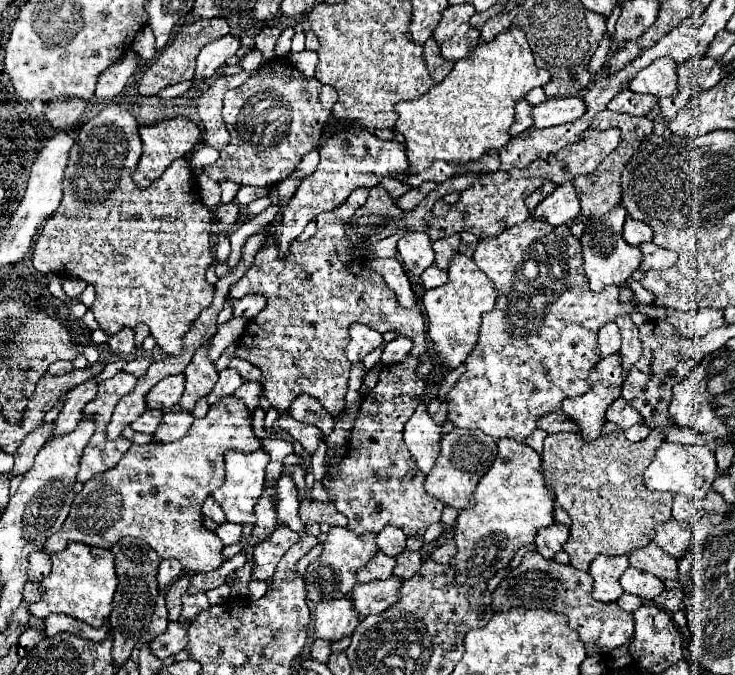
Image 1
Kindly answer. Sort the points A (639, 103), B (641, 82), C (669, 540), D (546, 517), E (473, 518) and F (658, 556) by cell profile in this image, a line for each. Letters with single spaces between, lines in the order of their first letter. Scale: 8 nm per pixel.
A
B
C
D E
F

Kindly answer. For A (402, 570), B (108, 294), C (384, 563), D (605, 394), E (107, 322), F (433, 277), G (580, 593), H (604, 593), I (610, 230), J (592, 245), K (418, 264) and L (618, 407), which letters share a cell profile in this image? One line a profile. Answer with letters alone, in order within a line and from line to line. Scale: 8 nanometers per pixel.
A
B E
C
D
F
G
H
I J
K
L

